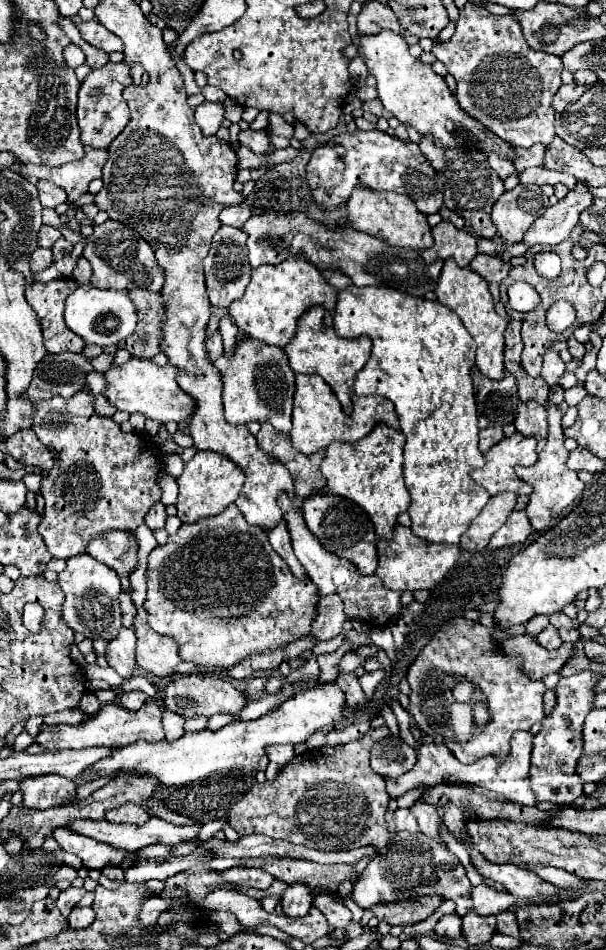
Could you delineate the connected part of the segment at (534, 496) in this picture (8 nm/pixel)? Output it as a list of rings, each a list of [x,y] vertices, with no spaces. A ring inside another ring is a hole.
[[[547,401],[547,423],[549,423],[549,433],[547,433],[547,445],[539,453],[539,459],[531,467],[517,467],[517,475],[527,481],[533,487],[533,493],[530,495],[529,507],[525,508],[526,514],[535,531],[541,531],[549,527],[549,521],[556,517],[561,517],[561,513],[567,513],[577,495],[583,491],[583,481],[577,477],[575,471],[567,469],[567,457],[569,453],[563,447],[563,429],[561,429],[561,417],[563,413],[557,409],[555,403]]]

